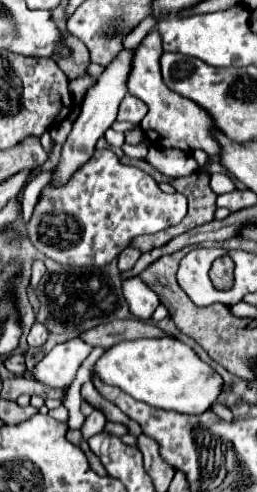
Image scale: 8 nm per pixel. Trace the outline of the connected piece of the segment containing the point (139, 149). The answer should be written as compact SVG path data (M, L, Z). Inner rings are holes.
M143 140L138 145L130 145L127 143L124 143L123 145L123 151L125 155L135 159L145 159L148 149L149 147L147 140Z

